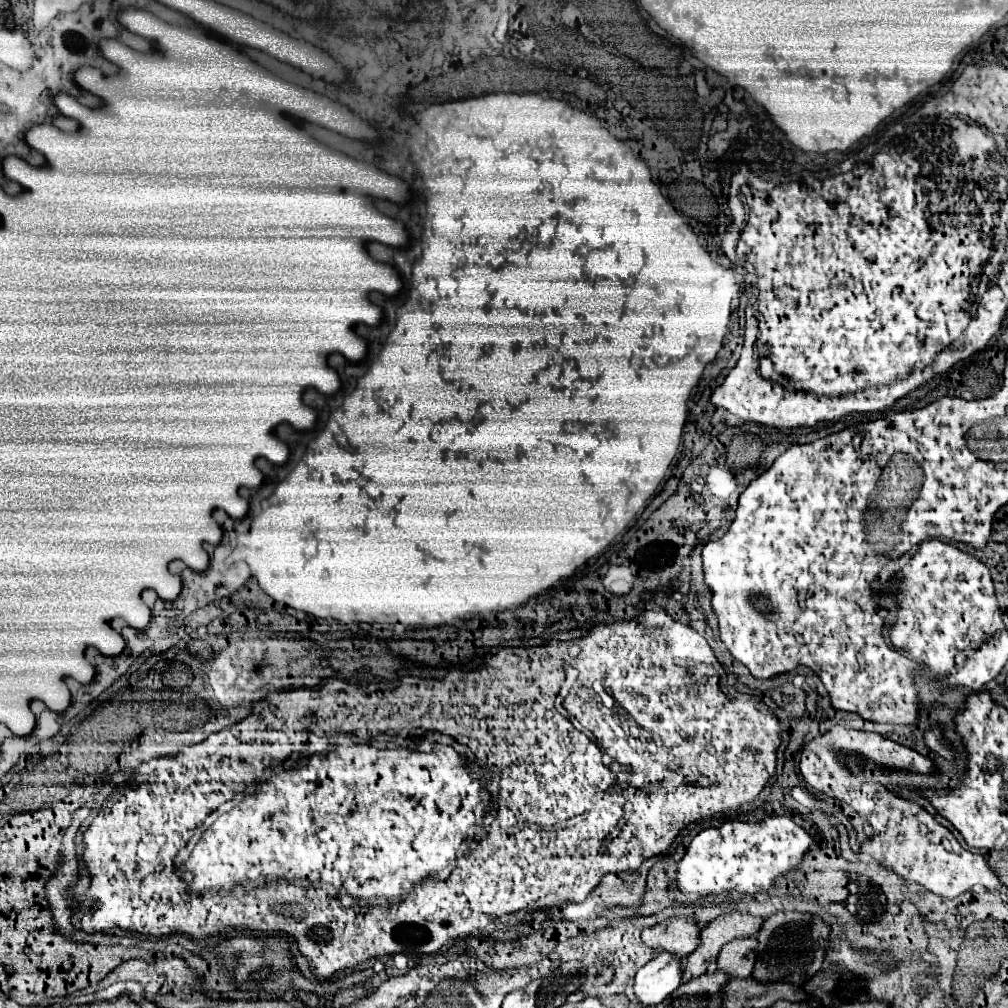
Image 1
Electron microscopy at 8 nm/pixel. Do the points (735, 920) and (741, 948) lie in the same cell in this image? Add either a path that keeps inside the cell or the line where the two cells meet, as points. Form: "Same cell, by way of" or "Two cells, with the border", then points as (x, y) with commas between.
Two cells, with the border (715, 967), (718, 955), (720, 954), (722, 947), (725, 947), (730, 941), (733, 941), (734, 939), (756, 936)

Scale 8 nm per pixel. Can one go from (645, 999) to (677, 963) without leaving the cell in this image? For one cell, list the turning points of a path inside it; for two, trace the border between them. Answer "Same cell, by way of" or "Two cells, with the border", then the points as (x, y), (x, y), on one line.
Same cell, by way of (663, 982)

